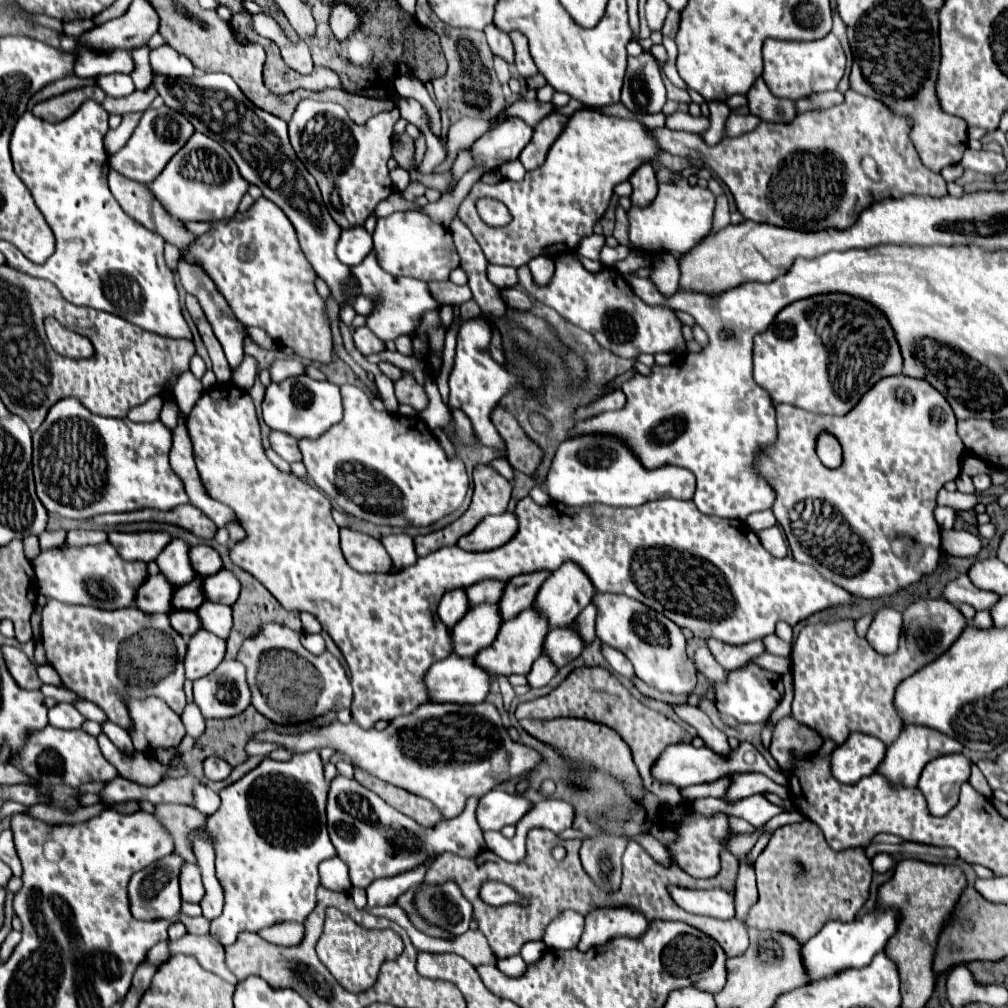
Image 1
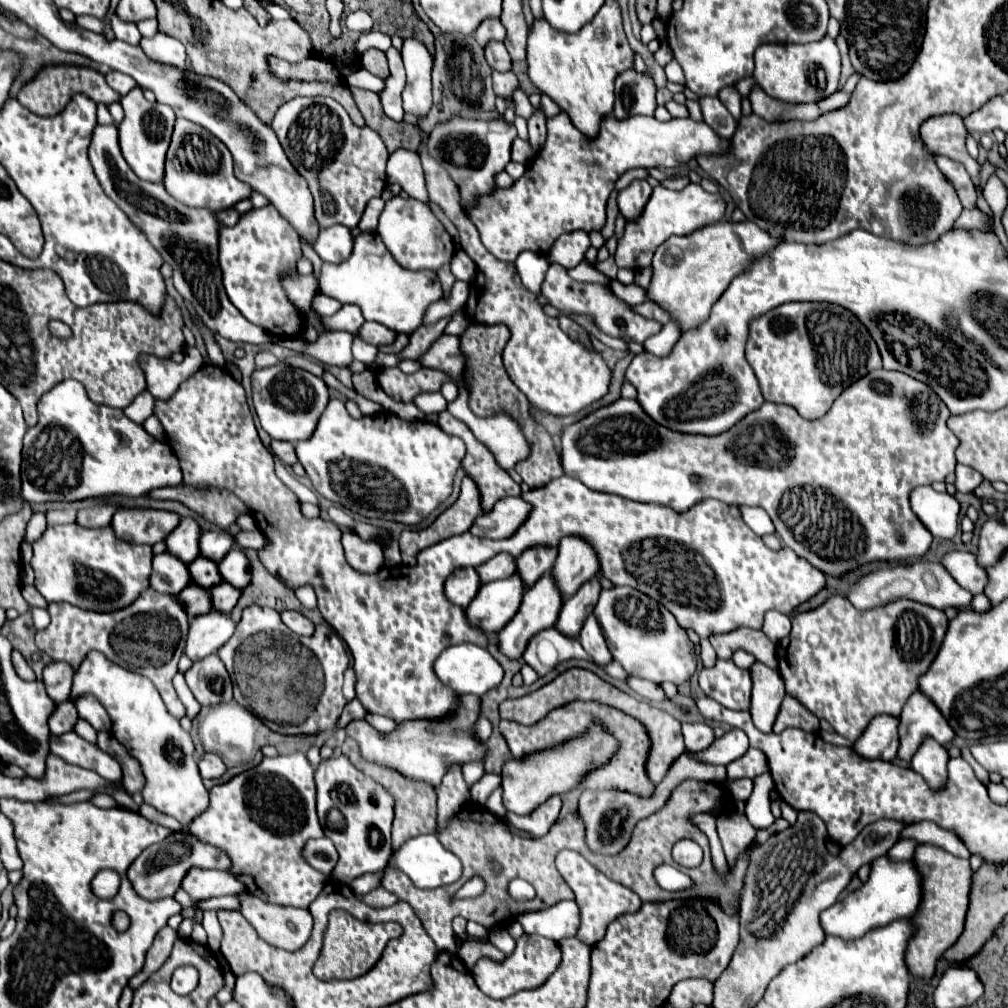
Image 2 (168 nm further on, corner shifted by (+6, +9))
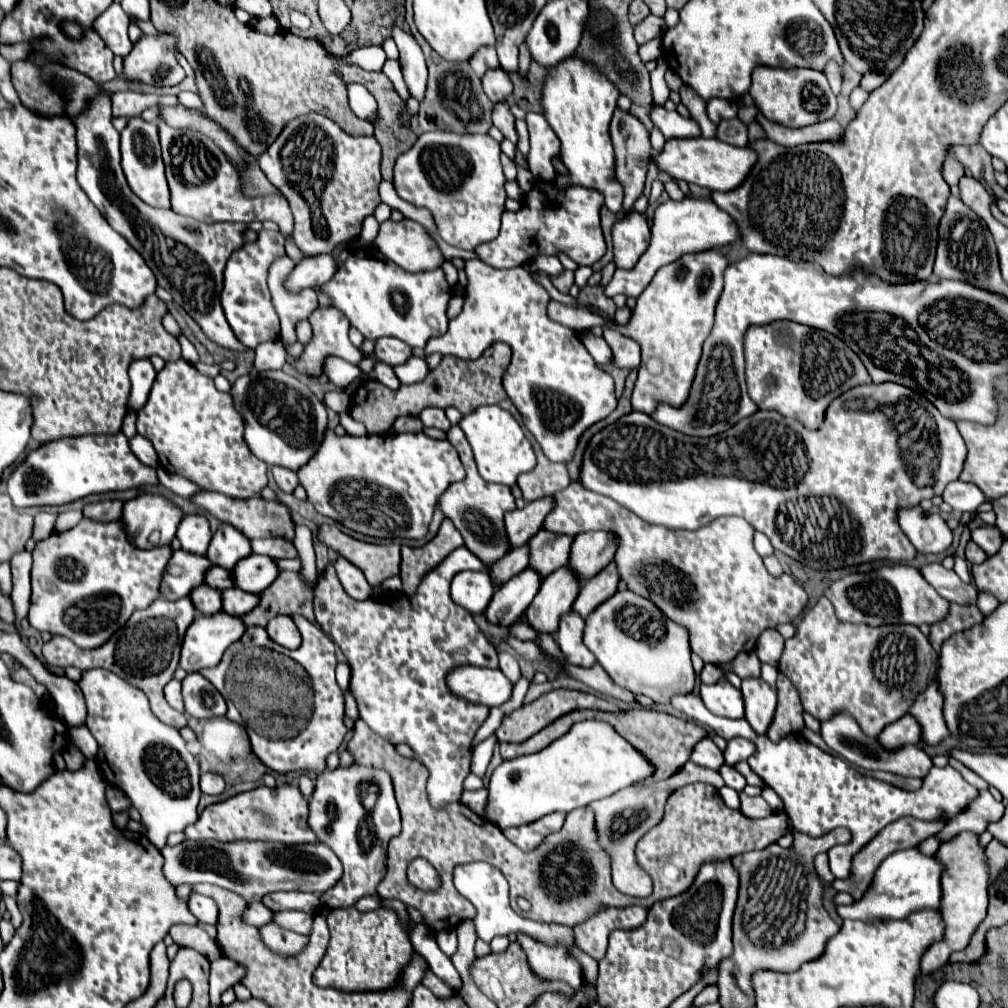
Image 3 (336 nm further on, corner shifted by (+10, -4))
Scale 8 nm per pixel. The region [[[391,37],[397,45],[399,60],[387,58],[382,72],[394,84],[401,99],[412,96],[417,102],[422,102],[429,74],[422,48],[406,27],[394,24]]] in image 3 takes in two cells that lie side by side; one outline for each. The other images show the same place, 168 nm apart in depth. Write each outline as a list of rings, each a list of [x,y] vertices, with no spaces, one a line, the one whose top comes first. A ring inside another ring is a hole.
[[[394,24],[391,37],[399,51],[399,62],[410,96],[415,97],[417,102],[422,102],[429,74],[422,48],[406,27]]]
[[[387,58],[387,61],[384,62],[382,72],[390,79],[391,84],[394,84],[399,97],[407,100],[410,97],[410,92],[407,89],[407,83],[405,83],[399,60]]]

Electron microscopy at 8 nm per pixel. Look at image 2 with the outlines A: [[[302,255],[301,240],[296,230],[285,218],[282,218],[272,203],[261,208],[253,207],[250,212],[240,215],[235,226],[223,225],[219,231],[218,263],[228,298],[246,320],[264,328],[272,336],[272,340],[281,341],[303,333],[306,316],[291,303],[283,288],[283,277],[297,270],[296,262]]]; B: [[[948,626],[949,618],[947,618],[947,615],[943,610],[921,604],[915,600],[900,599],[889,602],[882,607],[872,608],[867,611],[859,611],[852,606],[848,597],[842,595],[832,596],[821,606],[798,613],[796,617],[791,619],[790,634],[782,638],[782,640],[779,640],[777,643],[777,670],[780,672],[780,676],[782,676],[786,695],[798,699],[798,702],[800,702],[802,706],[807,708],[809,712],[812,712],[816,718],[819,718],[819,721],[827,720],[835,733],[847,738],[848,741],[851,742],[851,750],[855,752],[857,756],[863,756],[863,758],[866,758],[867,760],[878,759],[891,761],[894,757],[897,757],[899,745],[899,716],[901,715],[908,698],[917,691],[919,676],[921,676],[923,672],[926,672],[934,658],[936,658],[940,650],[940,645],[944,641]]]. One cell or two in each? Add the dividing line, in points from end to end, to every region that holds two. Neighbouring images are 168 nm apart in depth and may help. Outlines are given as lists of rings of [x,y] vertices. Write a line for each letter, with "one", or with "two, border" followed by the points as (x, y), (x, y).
A: one
B: two, border (898, 718), (886, 714), (875, 716), (851, 743)

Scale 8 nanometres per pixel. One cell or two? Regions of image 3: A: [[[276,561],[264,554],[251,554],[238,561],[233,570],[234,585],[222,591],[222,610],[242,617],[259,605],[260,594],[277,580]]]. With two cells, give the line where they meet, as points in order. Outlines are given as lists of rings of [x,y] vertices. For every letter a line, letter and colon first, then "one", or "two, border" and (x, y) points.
A: two, border (235, 586), (247, 592), (259, 594)

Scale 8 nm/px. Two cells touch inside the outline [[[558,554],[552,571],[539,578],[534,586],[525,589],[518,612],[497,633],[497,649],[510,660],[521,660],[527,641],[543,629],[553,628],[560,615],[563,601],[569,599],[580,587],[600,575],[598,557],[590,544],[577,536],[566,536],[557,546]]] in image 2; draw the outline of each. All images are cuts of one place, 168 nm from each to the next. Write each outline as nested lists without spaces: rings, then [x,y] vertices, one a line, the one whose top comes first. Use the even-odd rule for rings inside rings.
[[[566,536],[557,546],[558,554],[552,571],[562,601],[569,599],[580,587],[600,575],[598,557],[590,544],[577,536]]]
[[[546,573],[539,578],[534,586],[525,589],[518,612],[512,619],[497,633],[497,649],[510,660],[521,660],[521,656],[526,650],[527,641],[543,629],[553,628],[560,615],[560,609],[563,606],[562,597],[552,575]]]

